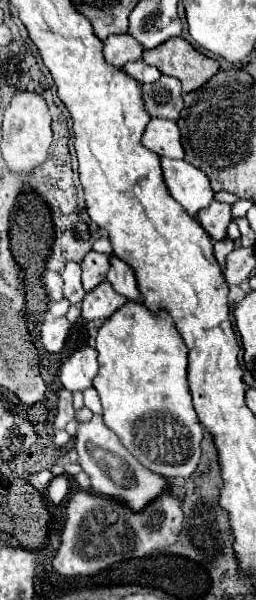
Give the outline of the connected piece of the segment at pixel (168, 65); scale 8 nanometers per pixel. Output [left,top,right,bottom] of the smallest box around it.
[142,38,218,92]

